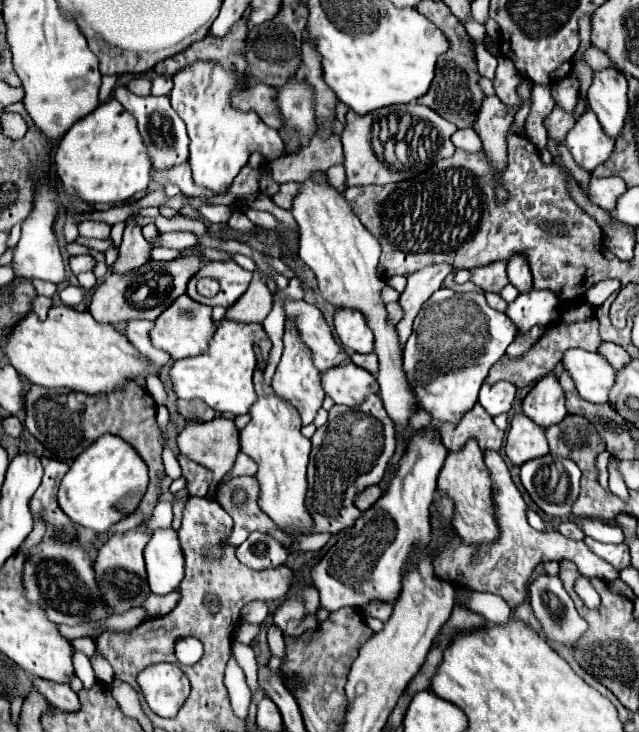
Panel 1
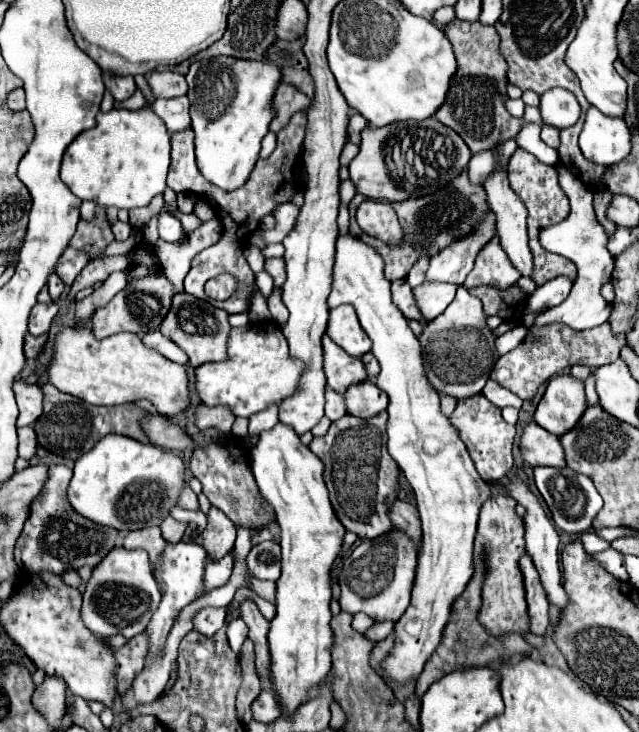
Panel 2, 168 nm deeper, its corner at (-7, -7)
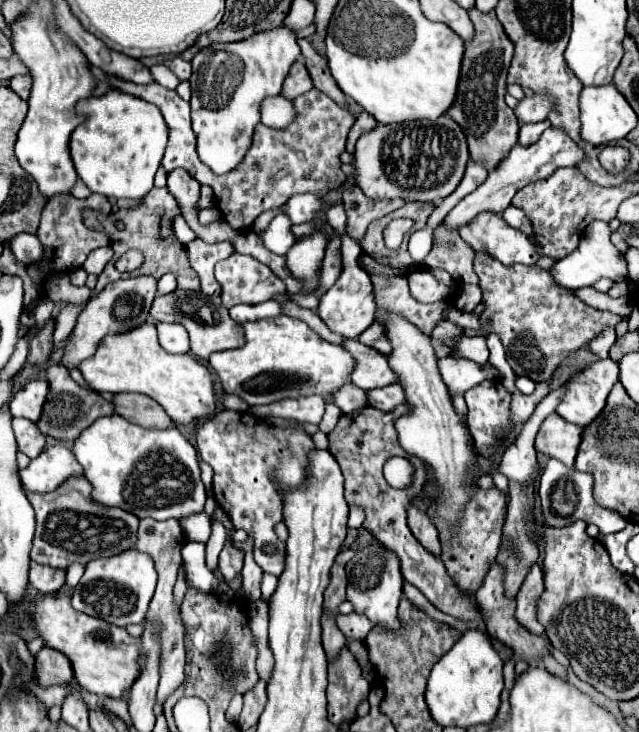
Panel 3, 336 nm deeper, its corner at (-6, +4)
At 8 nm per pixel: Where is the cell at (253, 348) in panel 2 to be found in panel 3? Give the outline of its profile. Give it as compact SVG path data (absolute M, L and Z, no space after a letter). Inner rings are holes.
M276 316L268 320L256 320L256 322L244 322L244 338L246 344L236 350L226 352L214 352L208 358L208 368L218 376L222 390L226 394L240 396L246 404L272 404L282 398L294 398L294 396L310 396L318 394L328 400L328 396L338 390L342 384L350 382L350 368L354 368L354 360L336 344L330 344L322 340L316 332L312 332L304 322L288 318L288 316Z

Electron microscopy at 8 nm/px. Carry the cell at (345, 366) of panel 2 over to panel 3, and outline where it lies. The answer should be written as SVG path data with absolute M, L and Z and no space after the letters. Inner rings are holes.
M344 340L342 348L350 352L350 356L356 362L354 370L350 372L350 382L354 386L370 390L370 388L380 388L390 382L396 382L394 374L386 364L386 356L374 352L372 348L366 348L358 340Z

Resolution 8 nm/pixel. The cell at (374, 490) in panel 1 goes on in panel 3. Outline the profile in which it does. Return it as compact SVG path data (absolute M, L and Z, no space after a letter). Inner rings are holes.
M416 506L408 508L408 526L412 530L412 534L416 536L416 540L430 550L434 556L440 556L440 540L436 534L434 524L430 524L430 518L426 512L418 510Z

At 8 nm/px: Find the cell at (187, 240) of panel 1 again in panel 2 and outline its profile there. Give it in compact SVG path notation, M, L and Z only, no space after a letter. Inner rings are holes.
M283 203L283 205L279 205L277 211L275 211L275 219L277 219L275 229L261 231L265 243L281 243L289 235L291 227L295 227L297 215L299 215L299 207L295 203Z

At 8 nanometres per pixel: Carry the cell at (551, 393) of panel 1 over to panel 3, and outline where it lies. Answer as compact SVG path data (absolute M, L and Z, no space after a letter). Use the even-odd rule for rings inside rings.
M598 360L580 368L568 378L566 396L556 406L566 422L576 426L586 426L604 408L610 388L618 380L618 364L614 360Z

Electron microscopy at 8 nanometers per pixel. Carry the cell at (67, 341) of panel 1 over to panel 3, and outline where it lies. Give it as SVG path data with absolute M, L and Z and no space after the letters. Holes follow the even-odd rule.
M146 322L130 332L108 334L88 360L80 362L86 384L96 392L140 392L154 398L176 424L190 424L196 418L212 416L218 408L210 370L192 354L168 354L156 338L156 326Z

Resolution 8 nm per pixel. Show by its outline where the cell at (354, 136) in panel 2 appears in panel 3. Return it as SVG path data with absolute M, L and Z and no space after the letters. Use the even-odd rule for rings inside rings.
M360 112L358 118L356 118L356 122L354 122L354 126L350 128L346 150L352 154L352 152L354 152L354 146L356 146L356 140L358 140L364 132L368 132L368 128L372 128L372 126L376 126L376 124L378 124L378 122L376 122L368 112Z

